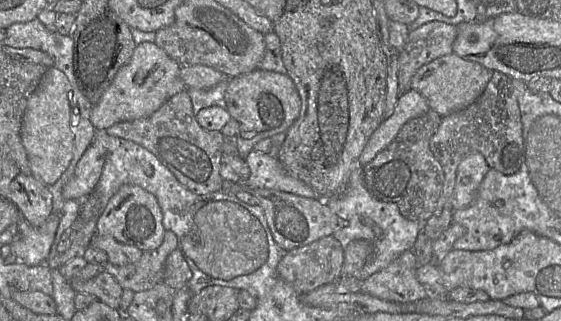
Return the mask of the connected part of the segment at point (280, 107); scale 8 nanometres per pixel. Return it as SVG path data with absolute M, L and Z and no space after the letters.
M255 69L228 79L226 109L238 124L237 154L242 158L262 139L285 134L300 111L300 98L292 79L285 73Z

